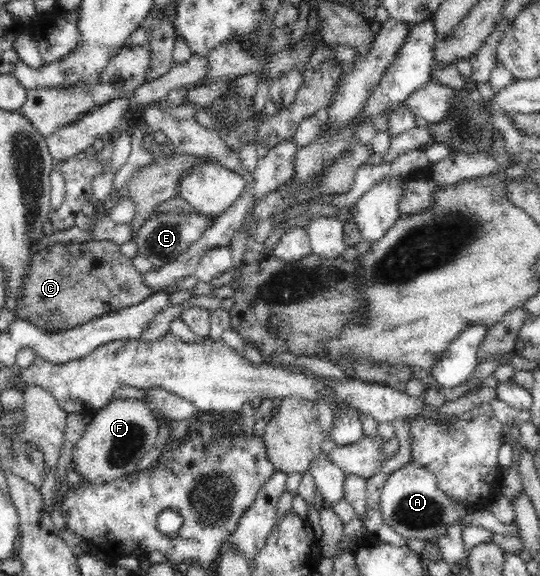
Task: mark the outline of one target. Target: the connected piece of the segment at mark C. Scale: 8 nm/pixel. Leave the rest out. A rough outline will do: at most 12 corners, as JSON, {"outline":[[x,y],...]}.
{"outline":[[113,241],[33,255],[17,316],[74,329],[157,292]]}

